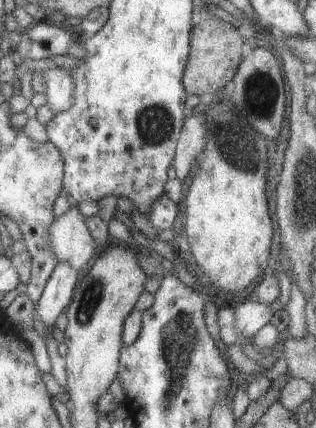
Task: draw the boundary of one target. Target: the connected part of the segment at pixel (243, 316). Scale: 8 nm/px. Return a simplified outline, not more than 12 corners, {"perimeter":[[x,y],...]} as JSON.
{"perimeter":[[248,295],[235,309],[234,329],[242,342],[269,324],[270,305]]}

